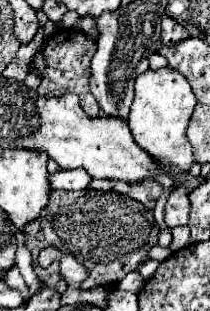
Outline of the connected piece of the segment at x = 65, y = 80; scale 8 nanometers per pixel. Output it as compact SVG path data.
M63 28L63 30L57 30L45 50L43 50L43 56L47 60L47 70L43 74L43 82L39 86L39 96L45 96L45 98L53 98L53 96L63 96L67 92L73 92L81 98L81 108L91 116L99 116L99 104L95 100L95 96L91 96L89 92L89 76L91 76L91 70L89 70L89 62L91 62L91 56L95 54L95 42L91 38L87 38L83 32L79 30L73 30L73 28Z

